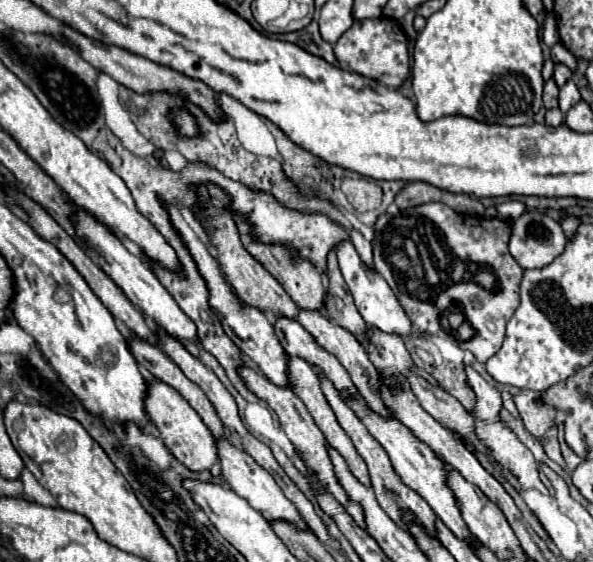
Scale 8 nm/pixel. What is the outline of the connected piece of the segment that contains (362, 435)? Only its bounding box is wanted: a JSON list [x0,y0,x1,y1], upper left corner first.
[313,366,437,534]

